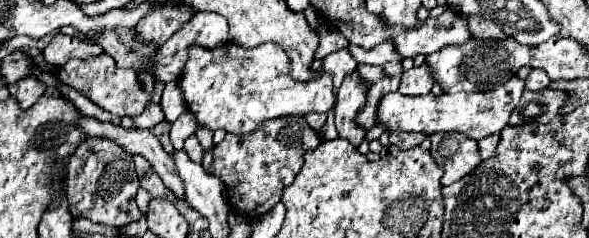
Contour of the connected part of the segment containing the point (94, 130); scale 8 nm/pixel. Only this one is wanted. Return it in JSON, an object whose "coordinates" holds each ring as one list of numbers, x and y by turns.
{"coordinates":[[79,117,77,127,85,131,87,137,107,137,115,141,123,151,129,151,131,155,145,157,167,189,171,189,177,197,183,199,183,187,181,179,177,179,177,173,173,171,173,159,169,159,169,153,163,151,159,139,149,129,125,129,123,125,103,123,95,117]]}

